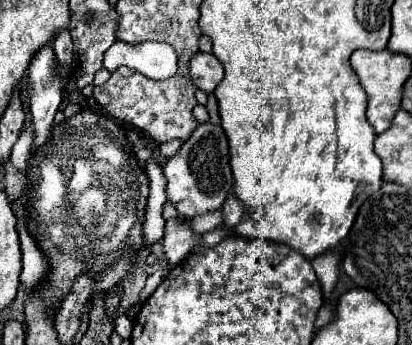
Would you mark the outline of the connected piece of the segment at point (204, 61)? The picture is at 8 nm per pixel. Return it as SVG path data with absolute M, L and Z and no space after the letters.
M198 52L190 60L188 68L190 68L192 82L200 90L204 90L206 94L210 94L218 86L218 82L224 78L224 68L222 68L220 60L214 54L202 54L202 52Z

